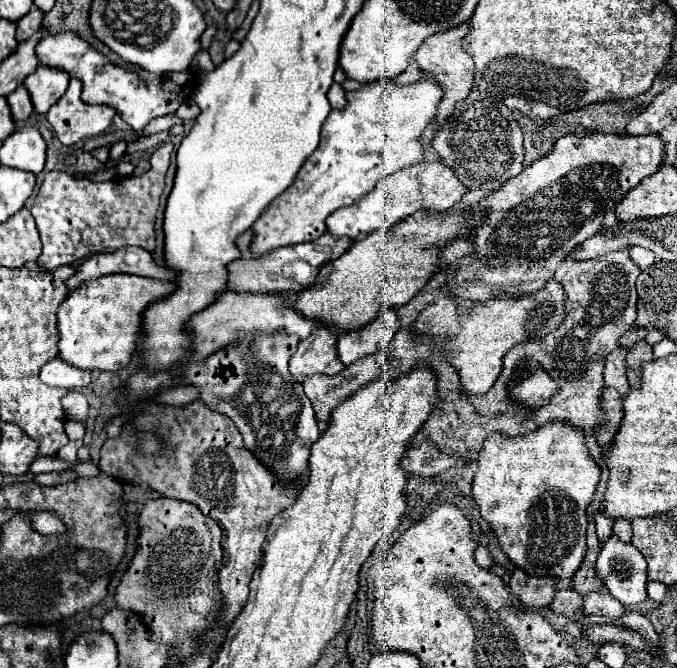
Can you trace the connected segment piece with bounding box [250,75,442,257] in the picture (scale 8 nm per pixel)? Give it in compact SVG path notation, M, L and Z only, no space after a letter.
M424 75L416 83L410 85L396 85L392 79L378 79L372 83L362 85L356 91L346 93L346 107L340 111L330 111L328 119L322 125L322 139L318 143L318 151L306 159L302 165L302 171L298 171L298 179L286 189L286 195L278 195L270 207L258 217L258 223L254 223L254 241L250 247L250 255L258 257L262 253L268 253L278 247L314 241L326 231L324 219L334 213L340 207L348 207L358 203L364 195L368 195L384 177L402 171L406 167L418 165L424 161L424 147L420 143L420 137L424 129L430 125L430 121L436 117L436 107L442 99L442 87L440 83Z

